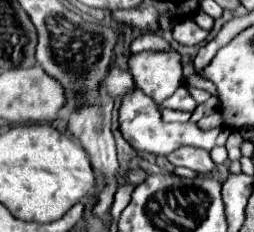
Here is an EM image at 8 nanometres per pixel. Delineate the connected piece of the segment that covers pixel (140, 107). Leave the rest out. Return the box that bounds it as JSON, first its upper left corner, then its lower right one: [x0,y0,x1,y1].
[118,85,230,155]

